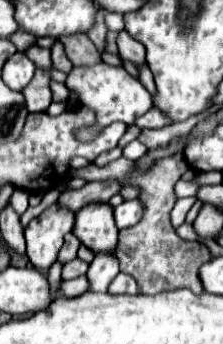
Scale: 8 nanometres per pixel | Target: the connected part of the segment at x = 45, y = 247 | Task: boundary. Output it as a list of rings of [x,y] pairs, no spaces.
[[[57,204],[47,208],[39,218],[25,228],[27,258],[37,270],[49,270],[63,246],[63,236],[73,228],[75,214],[57,210]]]

